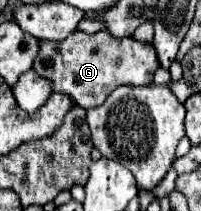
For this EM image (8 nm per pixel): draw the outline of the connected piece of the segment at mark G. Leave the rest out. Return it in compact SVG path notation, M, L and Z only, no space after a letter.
M75 31L65 41L59 41L59 43L57 41L41 41L41 51L37 55L37 63L33 63L33 69L43 79L51 81L53 91L69 95L83 109L101 105L109 97L109 93L119 85L149 85L149 83L153 83L153 73L157 67L159 67L159 61L157 61L157 53L151 43L141 43L131 37L119 39L119 37L113 37L109 31L99 31L93 35L83 33L83 31Z

